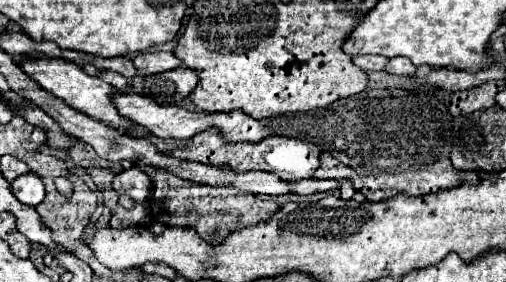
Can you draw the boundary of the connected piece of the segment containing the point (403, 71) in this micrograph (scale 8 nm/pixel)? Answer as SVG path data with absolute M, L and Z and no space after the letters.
M390 58L388 64L384 66L384 70L388 74L396 74L396 76L414 76L416 74L416 66L410 64L408 58Z

